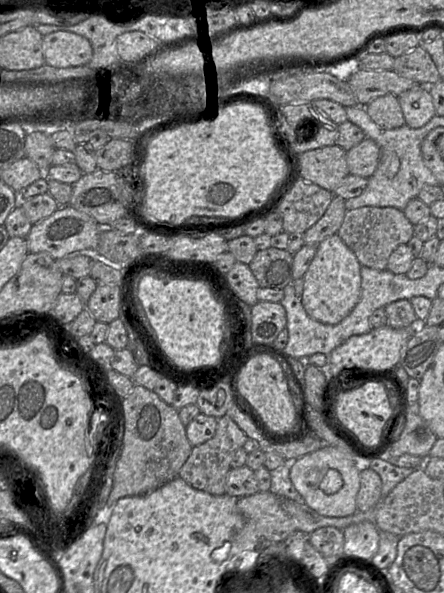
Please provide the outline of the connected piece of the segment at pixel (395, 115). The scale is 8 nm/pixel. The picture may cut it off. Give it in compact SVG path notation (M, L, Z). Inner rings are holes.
M394 94L379 96L364 108L370 118L384 129L399 128L406 124L398 97Z

